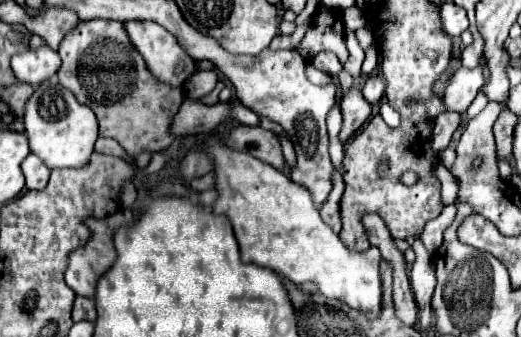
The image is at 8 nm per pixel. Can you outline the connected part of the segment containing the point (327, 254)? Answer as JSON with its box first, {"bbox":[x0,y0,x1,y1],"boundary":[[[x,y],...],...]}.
{"bbox":[206,141,382,319],"boundary":[[[218,141],[210,143],[206,151],[214,155],[216,163],[216,189],[220,197],[214,203],[214,213],[224,213],[230,219],[244,263],[268,267],[296,285],[316,283],[324,297],[362,311],[368,319],[378,317],[382,309],[382,257],[376,247],[371,246],[364,253],[350,251],[322,221],[312,195],[282,171],[248,153],[230,151]]]}

